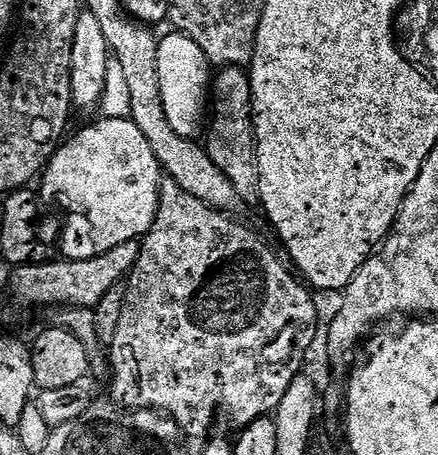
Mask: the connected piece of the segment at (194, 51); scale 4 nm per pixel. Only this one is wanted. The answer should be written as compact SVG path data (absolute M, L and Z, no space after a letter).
M170 34L158 41L157 66L160 72L161 99L165 118L181 136L198 137L199 127L209 112L209 89L212 87L213 68L197 42L182 34Z

